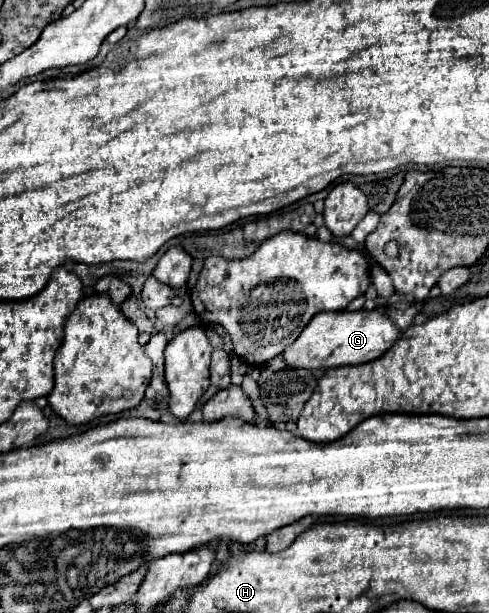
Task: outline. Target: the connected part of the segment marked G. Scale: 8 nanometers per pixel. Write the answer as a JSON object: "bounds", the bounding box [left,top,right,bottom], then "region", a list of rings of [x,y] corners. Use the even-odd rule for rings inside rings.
{"bounds":[281,311,401,369],"region":[[[341,311],[341,313],[317,313],[313,321],[303,329],[303,333],[295,339],[285,353],[281,353],[283,361],[301,369],[331,369],[343,365],[359,365],[365,361],[373,361],[381,357],[401,335],[389,317],[381,311]]]}

